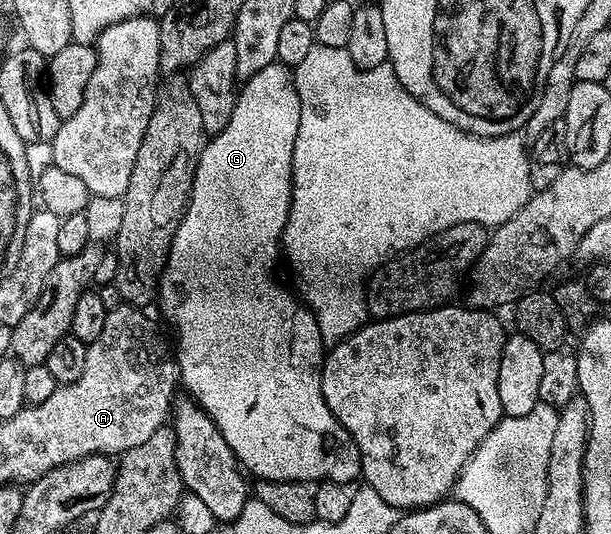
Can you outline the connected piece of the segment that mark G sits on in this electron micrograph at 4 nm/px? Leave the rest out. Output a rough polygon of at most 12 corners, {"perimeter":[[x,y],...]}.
{"perimeter":[[244,79],[159,283],[179,382],[262,482],[361,478],[281,283],[301,101]]}

